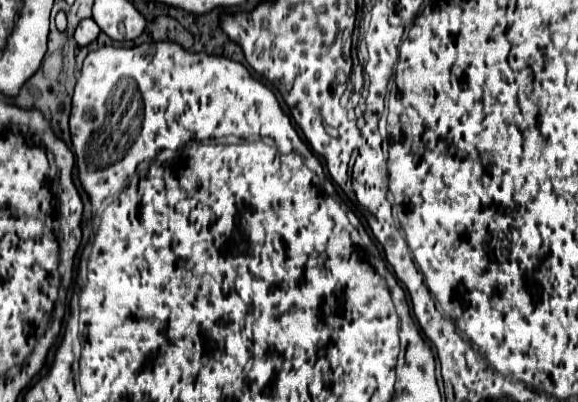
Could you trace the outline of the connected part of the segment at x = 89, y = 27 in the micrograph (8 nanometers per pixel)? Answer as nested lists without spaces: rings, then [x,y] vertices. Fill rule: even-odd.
[[[83,19],[79,25],[77,25],[77,29],[75,29],[75,41],[79,43],[79,45],[89,45],[91,41],[95,41],[97,39],[97,35],[101,33],[101,29],[99,29],[99,25],[95,23],[95,19]]]

